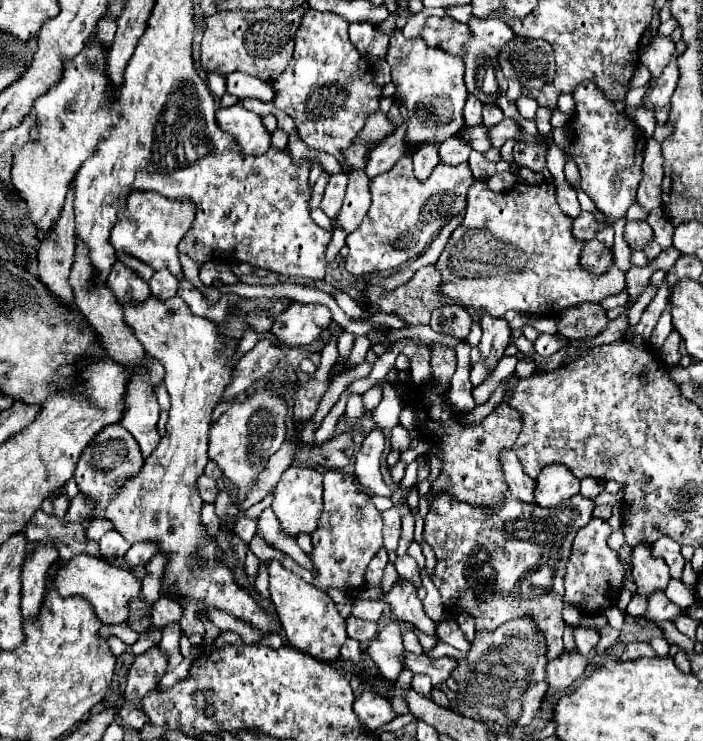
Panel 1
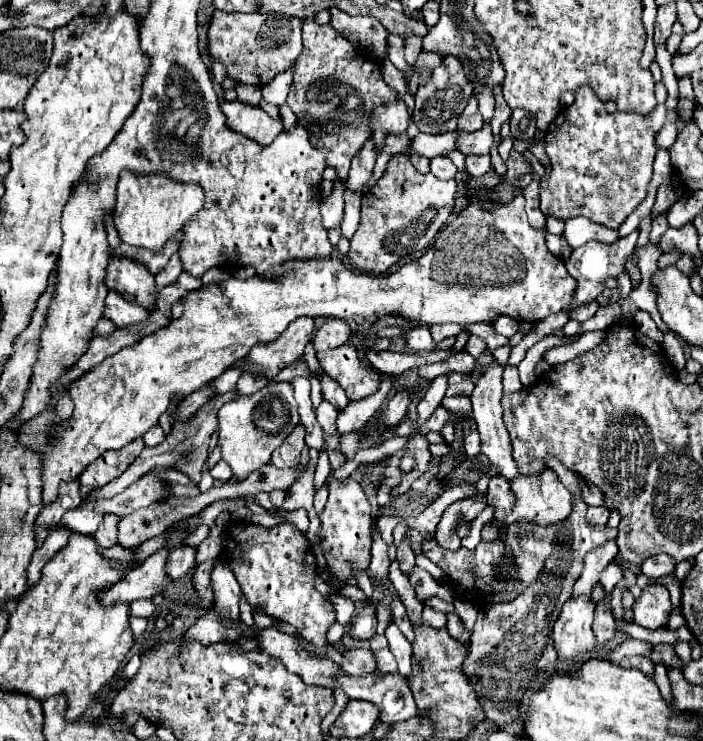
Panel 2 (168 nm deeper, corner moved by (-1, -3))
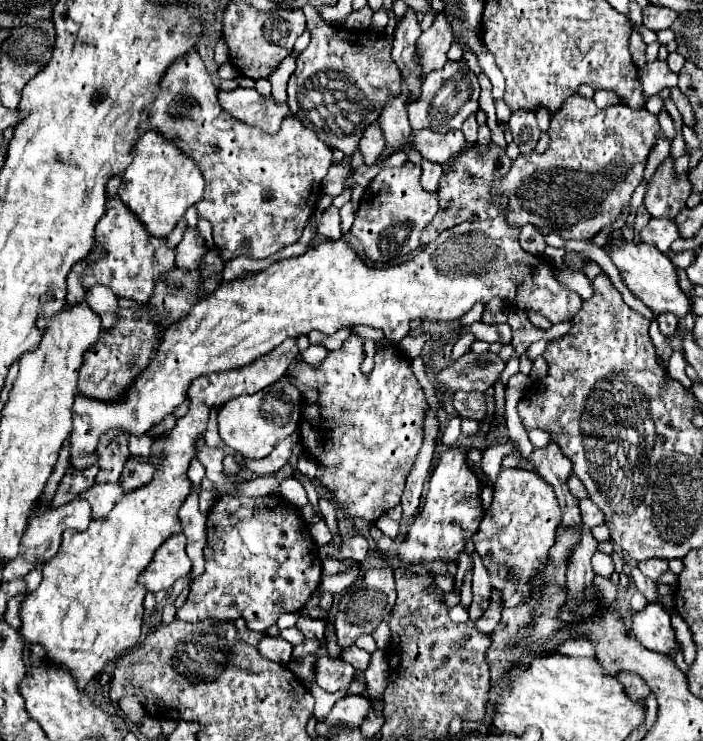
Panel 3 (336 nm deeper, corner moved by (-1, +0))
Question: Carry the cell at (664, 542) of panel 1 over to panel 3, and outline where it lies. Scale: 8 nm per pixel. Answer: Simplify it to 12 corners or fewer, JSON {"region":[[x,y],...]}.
{"region":[[650,559],[638,569],[658,581],[668,571],[668,561]]}

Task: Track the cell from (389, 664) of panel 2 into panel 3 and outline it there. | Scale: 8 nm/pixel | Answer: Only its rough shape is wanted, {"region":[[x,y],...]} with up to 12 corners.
{"region":[[356,645],[342,649],[340,657],[366,671],[372,653],[358,649]]}

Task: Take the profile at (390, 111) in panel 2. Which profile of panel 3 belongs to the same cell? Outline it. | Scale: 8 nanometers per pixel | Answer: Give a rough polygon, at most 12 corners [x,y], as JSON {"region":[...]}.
{"region":[[444,13],[418,39],[422,81],[442,69],[452,45]]}

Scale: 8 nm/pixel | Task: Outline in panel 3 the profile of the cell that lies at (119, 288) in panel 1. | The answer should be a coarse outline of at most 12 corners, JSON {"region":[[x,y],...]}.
{"region":[[106,201],[86,289],[148,303],[174,251],[120,201]]}

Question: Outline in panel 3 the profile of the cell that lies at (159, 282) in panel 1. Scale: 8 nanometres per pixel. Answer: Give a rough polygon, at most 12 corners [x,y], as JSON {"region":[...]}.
{"region":[[188,227],[176,247],[176,267],[194,271],[206,251],[204,239]]}

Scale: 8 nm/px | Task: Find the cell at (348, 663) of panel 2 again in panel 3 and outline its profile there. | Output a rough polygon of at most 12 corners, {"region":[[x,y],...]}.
{"region":[[320,655],[316,683],[324,691],[350,687],[354,667],[340,657]]}

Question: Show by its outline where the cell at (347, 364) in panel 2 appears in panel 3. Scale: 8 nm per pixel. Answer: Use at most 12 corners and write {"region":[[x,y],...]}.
{"region":[[352,335],[296,357],[302,445],[346,517],[400,503],[426,397]]}

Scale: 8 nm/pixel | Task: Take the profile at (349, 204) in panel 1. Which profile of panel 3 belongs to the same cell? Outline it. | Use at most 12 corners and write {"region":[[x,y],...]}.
{"region":[[378,123],[368,125],[362,139],[366,165],[376,165],[386,143]]}

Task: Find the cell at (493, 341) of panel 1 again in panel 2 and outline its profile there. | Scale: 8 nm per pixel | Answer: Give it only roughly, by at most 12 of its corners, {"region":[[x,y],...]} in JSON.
{"region":[[492,362],[472,392],[482,454],[518,474],[502,422],[502,372]]}

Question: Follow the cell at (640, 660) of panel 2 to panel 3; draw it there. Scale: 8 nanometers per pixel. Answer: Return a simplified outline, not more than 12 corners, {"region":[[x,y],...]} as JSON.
{"region":[[618,673],[632,699],[646,699],[650,687],[638,673]]}

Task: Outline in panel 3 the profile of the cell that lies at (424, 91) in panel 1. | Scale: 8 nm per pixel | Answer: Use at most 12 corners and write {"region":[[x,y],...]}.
{"region":[[466,61],[430,73],[408,105],[412,129],[448,133],[478,111]]}

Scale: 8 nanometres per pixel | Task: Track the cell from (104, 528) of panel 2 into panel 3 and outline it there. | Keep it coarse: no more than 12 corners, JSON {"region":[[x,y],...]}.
{"region":[[118,483],[94,485],[80,499],[102,519],[118,503],[124,489]]}

